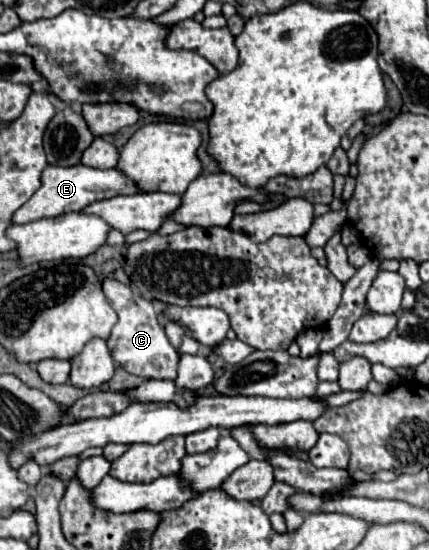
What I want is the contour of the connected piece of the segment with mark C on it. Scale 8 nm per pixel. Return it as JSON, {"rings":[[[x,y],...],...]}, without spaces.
{"rings":[[[104,280],[102,288],[104,288],[104,294],[106,294],[110,306],[118,314],[118,322],[112,328],[112,334],[108,338],[112,358],[130,374],[136,374],[136,376],[142,376],[142,378],[174,380],[180,354],[168,342],[164,328],[160,326],[160,322],[156,318],[152,302],[136,296],[126,284],[122,284],[118,280]]]}

